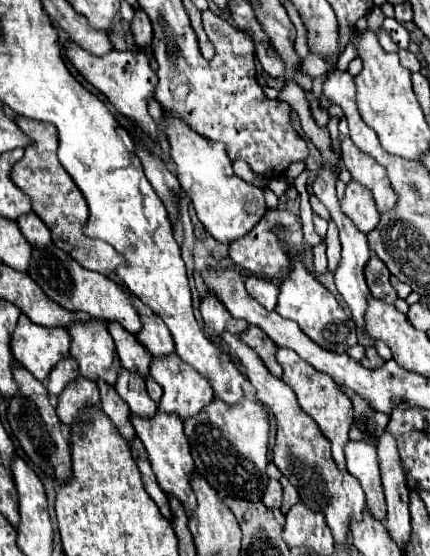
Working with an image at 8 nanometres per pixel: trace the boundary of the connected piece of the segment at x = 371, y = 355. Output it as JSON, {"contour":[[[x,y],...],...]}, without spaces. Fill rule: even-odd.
{"contour":[[[368,346],[366,348],[366,356],[362,360],[362,366],[368,368],[368,370],[378,370],[382,364],[384,364],[384,358],[378,356],[378,352],[376,352],[374,346]]]}

